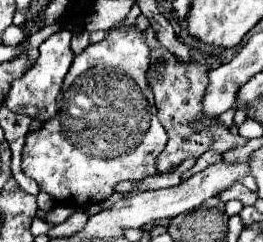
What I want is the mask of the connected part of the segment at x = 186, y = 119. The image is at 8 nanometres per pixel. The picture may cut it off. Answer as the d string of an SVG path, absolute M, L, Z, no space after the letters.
M171 53L163 57L169 57L169 69L165 69L165 77L161 77L161 81L151 87L155 93L155 105L159 109L159 121L169 135L165 151L157 157L159 173L167 173L169 167L179 165L183 159L199 157L209 149L223 153L227 149L233 149L235 145L243 145L241 135L231 135L229 129L225 129L219 121L207 123L205 117L201 117L201 89L205 89L205 73L209 71L209 67L199 63L181 65Z

